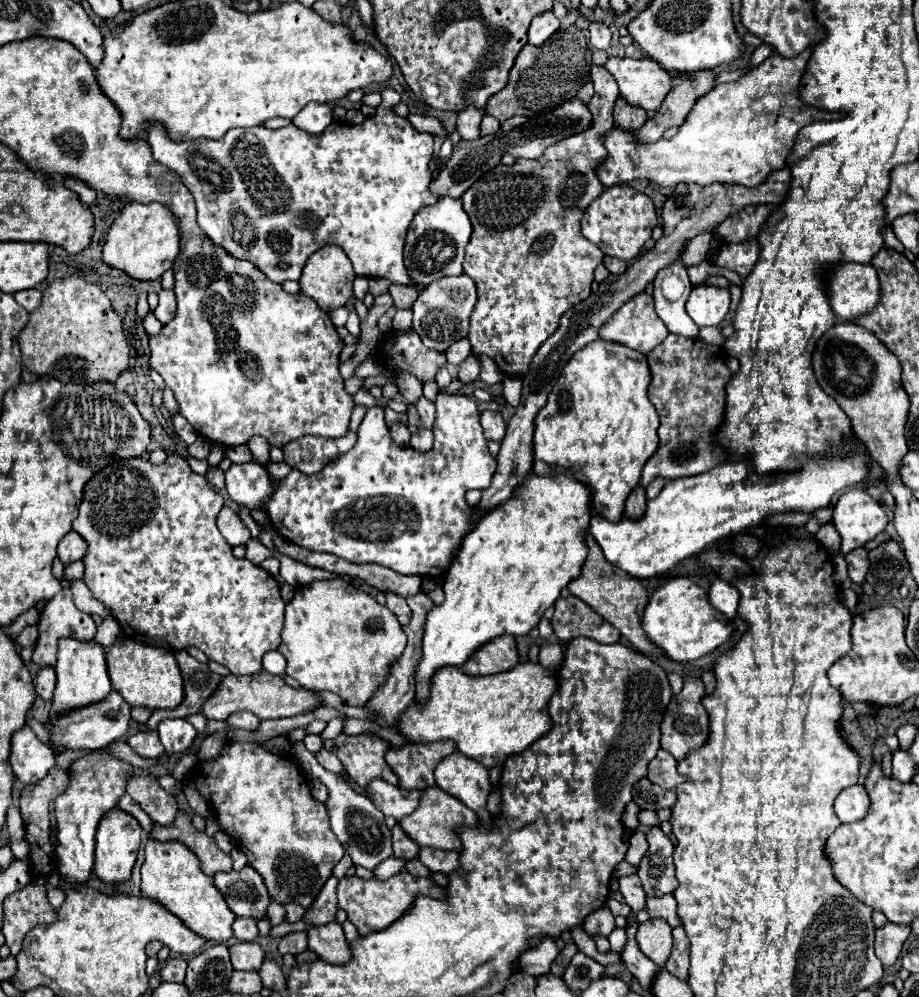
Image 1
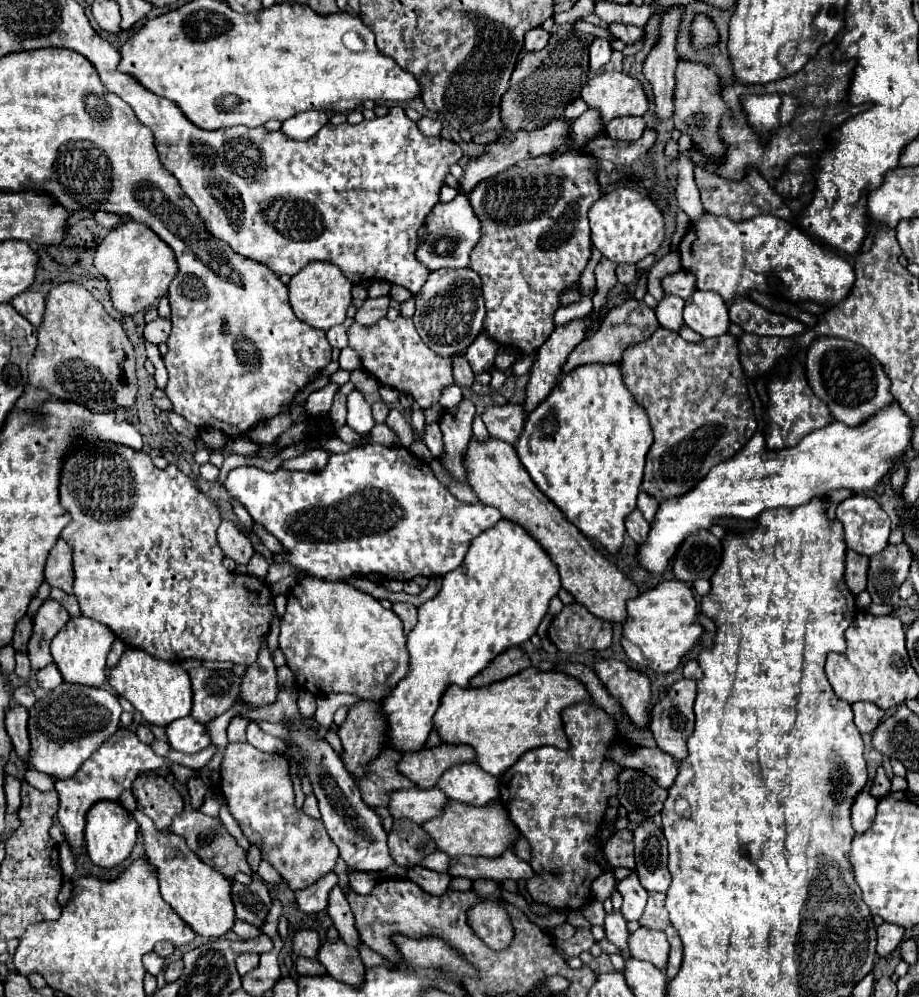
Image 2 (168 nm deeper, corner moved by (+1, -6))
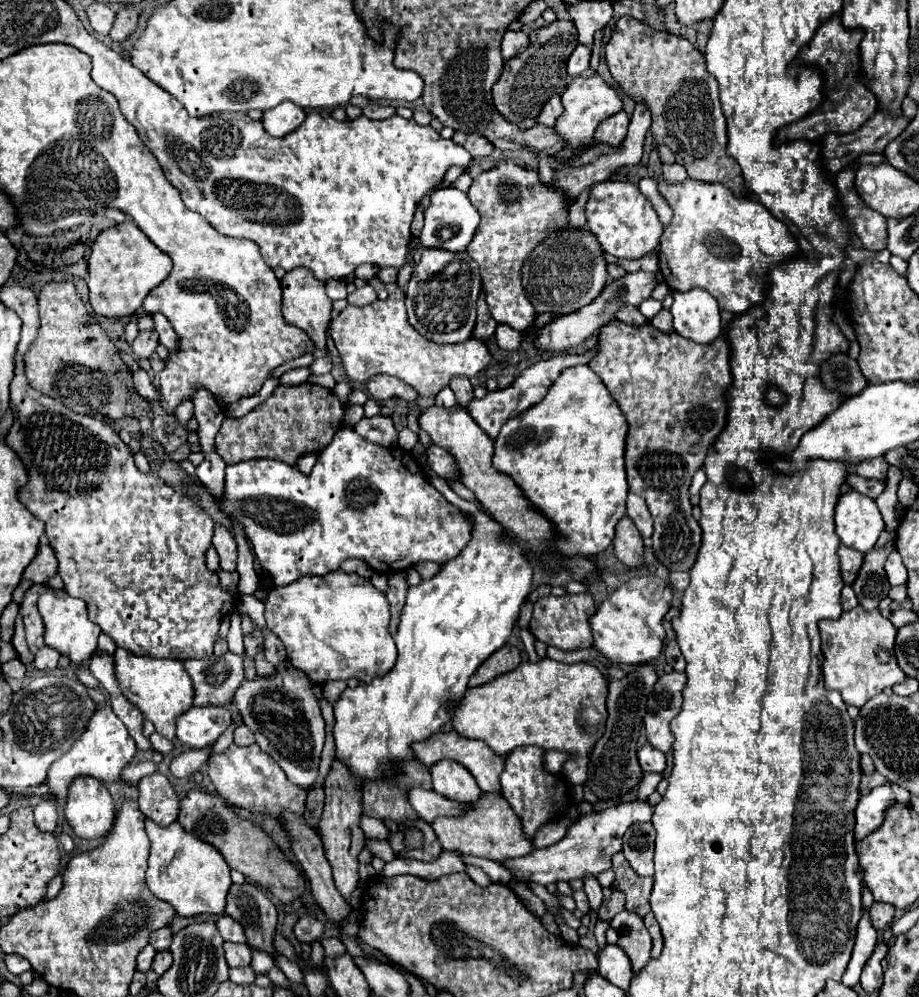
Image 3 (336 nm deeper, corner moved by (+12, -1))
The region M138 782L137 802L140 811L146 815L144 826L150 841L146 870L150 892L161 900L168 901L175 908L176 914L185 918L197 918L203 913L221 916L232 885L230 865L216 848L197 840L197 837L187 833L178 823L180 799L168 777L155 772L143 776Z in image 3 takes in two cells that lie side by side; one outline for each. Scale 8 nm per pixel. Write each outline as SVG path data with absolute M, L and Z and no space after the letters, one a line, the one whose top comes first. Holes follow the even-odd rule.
M155 772L143 776L138 781L137 802L146 818L157 825L168 826L177 821L180 812L180 799L168 777Z
M145 818L144 826L150 841L146 870L150 892L168 901L175 908L176 914L185 918L197 918L203 913L216 916L224 914L226 897L232 885L229 874L232 869L221 853L209 843L187 833L178 821L162 826Z

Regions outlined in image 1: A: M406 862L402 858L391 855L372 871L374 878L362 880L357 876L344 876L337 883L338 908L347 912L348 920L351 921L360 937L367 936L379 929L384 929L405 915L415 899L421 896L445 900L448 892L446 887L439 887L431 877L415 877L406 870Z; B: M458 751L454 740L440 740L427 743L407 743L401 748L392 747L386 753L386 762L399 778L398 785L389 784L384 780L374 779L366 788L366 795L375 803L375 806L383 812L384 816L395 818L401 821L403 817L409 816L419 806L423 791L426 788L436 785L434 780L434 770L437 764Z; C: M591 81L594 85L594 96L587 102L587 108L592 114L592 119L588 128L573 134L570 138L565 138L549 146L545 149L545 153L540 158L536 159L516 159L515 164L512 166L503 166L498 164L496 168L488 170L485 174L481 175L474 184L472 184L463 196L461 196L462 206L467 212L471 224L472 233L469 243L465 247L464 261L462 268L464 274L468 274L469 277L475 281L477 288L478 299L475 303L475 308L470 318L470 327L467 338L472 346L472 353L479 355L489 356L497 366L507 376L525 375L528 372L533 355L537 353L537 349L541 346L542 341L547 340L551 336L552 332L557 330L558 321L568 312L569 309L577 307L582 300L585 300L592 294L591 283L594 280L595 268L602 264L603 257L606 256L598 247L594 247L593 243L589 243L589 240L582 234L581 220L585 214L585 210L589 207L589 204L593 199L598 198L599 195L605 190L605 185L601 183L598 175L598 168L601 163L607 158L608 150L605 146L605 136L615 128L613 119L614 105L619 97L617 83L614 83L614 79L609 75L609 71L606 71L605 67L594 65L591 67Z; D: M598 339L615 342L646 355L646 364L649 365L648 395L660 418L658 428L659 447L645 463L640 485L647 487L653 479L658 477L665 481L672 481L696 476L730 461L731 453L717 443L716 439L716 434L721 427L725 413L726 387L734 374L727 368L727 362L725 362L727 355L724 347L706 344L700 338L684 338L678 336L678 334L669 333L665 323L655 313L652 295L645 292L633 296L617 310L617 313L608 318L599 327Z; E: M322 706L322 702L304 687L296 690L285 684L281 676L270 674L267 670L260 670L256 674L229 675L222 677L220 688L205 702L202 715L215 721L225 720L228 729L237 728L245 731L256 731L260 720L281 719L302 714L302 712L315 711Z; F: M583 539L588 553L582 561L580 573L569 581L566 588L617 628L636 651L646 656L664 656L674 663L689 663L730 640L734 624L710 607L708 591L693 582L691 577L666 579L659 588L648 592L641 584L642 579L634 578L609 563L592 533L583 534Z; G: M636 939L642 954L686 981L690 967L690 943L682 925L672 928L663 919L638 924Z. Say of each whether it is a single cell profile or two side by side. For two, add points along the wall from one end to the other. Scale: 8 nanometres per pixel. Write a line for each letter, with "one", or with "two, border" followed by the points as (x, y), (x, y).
A: two, border (405, 870), (398, 871), (386, 878), (374, 878)
B: two, border (397, 786), (405, 789), (419, 788), (423, 790)
C: one
D: two, border (670, 333), (657, 345), (645, 354)
E: two, border (260, 719), (251, 711), (244, 710), (236, 711), (226, 721)
F: two, border (649, 592), (644, 607), (641, 610), (640, 626), (645, 636), (663, 655)
G: two, border (672, 928), (671, 936), (673, 940), (671, 951), (663, 964), (664, 966)

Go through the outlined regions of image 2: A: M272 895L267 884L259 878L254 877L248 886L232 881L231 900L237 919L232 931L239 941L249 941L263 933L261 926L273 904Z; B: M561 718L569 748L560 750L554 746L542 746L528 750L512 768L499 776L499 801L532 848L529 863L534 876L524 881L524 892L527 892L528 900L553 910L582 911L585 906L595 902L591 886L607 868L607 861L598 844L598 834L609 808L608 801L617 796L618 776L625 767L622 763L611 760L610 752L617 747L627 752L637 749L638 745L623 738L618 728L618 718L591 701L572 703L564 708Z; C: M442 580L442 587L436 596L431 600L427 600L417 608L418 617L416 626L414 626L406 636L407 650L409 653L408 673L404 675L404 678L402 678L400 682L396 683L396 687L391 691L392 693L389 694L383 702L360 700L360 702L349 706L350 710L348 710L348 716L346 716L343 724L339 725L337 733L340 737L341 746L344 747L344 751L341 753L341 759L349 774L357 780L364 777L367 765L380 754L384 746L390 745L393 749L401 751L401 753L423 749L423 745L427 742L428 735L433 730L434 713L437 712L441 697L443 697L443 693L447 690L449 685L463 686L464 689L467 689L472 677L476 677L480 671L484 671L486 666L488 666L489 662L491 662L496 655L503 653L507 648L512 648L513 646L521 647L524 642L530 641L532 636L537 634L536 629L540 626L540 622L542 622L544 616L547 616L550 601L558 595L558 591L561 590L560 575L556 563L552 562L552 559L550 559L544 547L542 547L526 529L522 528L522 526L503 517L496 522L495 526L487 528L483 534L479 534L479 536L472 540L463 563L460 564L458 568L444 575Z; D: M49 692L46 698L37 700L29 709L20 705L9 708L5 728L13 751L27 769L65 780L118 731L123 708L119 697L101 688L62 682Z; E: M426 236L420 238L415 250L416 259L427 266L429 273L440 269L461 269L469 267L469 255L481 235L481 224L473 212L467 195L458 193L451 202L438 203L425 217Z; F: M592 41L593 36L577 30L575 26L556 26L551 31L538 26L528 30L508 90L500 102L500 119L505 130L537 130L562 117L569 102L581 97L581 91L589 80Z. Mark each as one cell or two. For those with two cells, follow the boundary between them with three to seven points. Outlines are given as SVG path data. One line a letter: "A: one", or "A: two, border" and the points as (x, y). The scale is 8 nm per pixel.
A: two, border (237, 919), (243, 919), (260, 928)
B: one
C: two, border (382, 702), (380, 710), (385, 721), (385, 735), (388, 739), (388, 744)
D: two, border (29, 709), (27, 731), (30, 751), (26, 766)
E: one
F: two, border (551, 31), (548, 41), (543, 48), (536, 51), (523, 50)

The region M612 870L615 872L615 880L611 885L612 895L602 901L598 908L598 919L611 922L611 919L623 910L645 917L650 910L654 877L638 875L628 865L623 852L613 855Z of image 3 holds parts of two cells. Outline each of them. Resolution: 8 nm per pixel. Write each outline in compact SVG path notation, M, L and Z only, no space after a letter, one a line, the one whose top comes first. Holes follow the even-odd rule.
M623 852L613 855L612 870L615 872L615 880L611 888L624 893L625 910L633 911L640 917L645 917L650 910L650 895L654 877L638 875L628 865Z
M612 890L612 895L604 899L598 908L598 919L600 921L610 921L617 913L625 910L625 895L618 890Z

